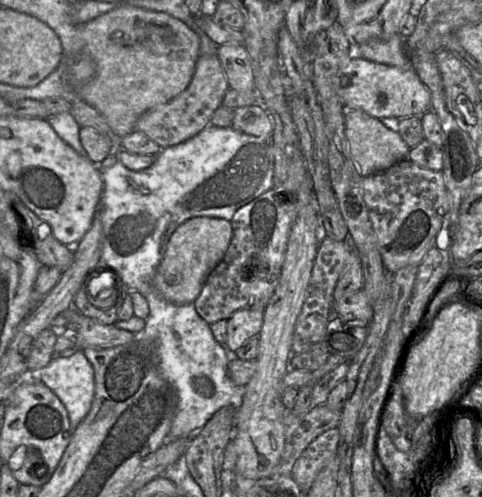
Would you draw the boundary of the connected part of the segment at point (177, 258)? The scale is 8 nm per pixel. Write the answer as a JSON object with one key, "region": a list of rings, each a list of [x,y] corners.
{"region":[[[199,216],[179,225],[171,234],[153,277],[154,289],[169,302],[193,304],[208,275],[224,257],[231,237],[231,223],[222,218]]]}

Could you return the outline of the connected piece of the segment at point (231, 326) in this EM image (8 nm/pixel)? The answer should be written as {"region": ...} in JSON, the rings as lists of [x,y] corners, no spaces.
{"region":[[[240,309],[235,311],[227,320],[225,347],[231,359],[242,344],[250,337],[258,335],[263,322],[264,310]]]}

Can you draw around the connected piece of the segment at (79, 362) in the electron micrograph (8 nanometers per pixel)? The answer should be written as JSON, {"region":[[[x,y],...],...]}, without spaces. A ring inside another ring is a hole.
{"region":[[[82,350],[69,357],[53,357],[40,369],[33,379],[39,380],[48,387],[65,406],[71,430],[73,431],[89,412],[95,390],[94,370]]]}

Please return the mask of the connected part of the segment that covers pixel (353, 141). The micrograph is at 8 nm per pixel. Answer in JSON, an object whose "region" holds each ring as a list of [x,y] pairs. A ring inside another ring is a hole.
{"region":[[[347,107],[344,108],[344,124],[350,154],[363,176],[382,172],[407,158],[410,148],[400,134],[382,120],[370,116],[360,109]]]}

